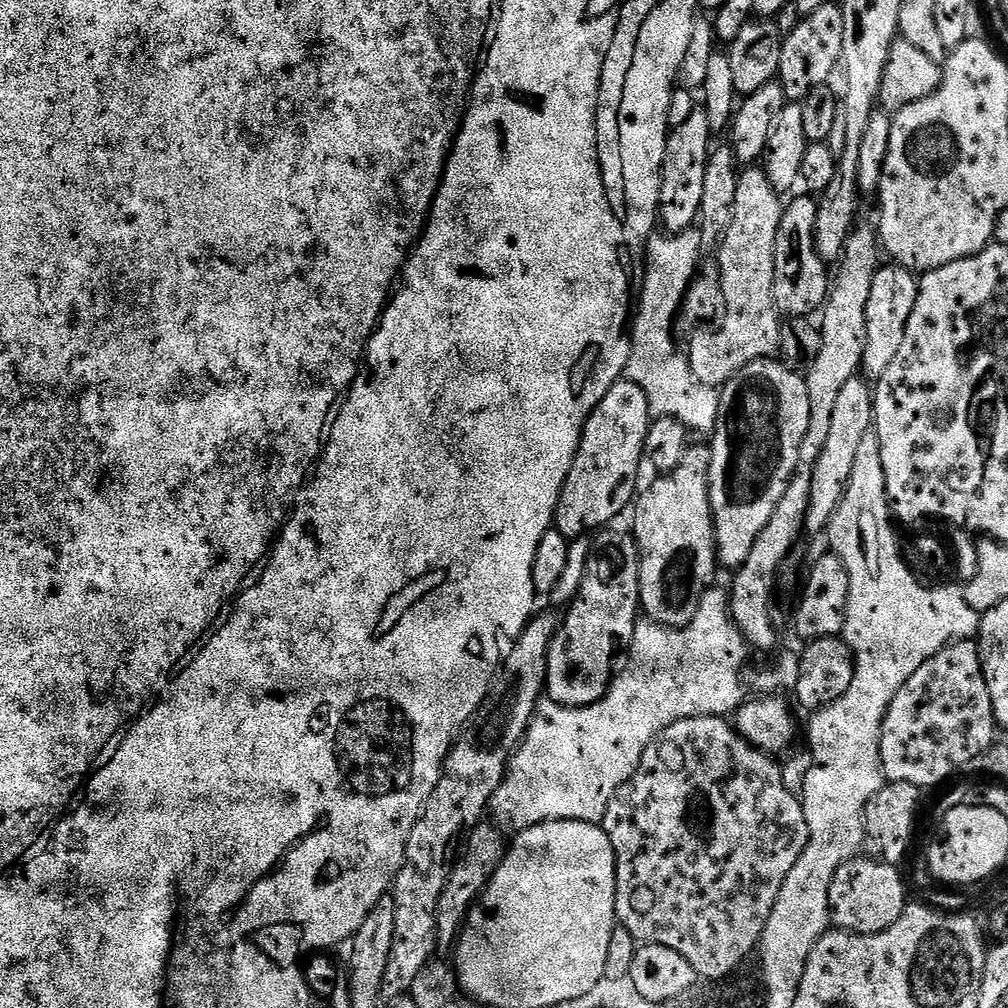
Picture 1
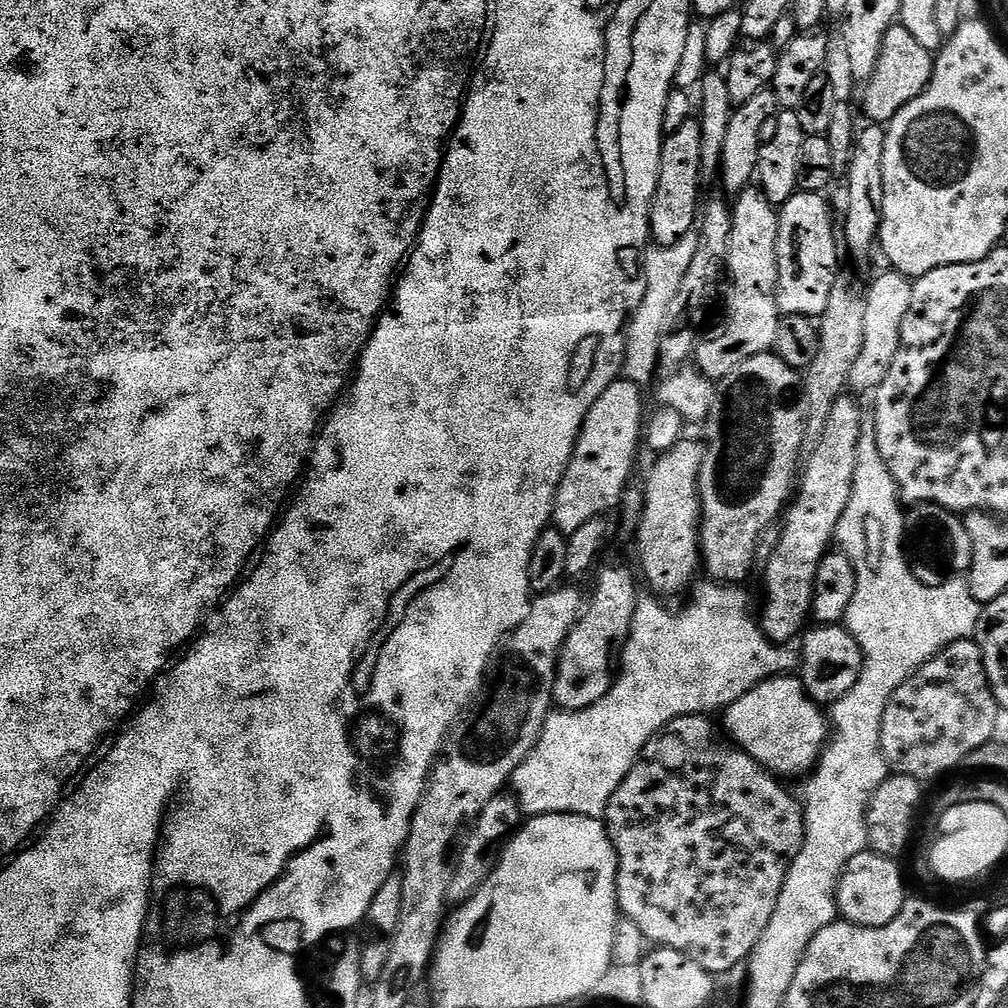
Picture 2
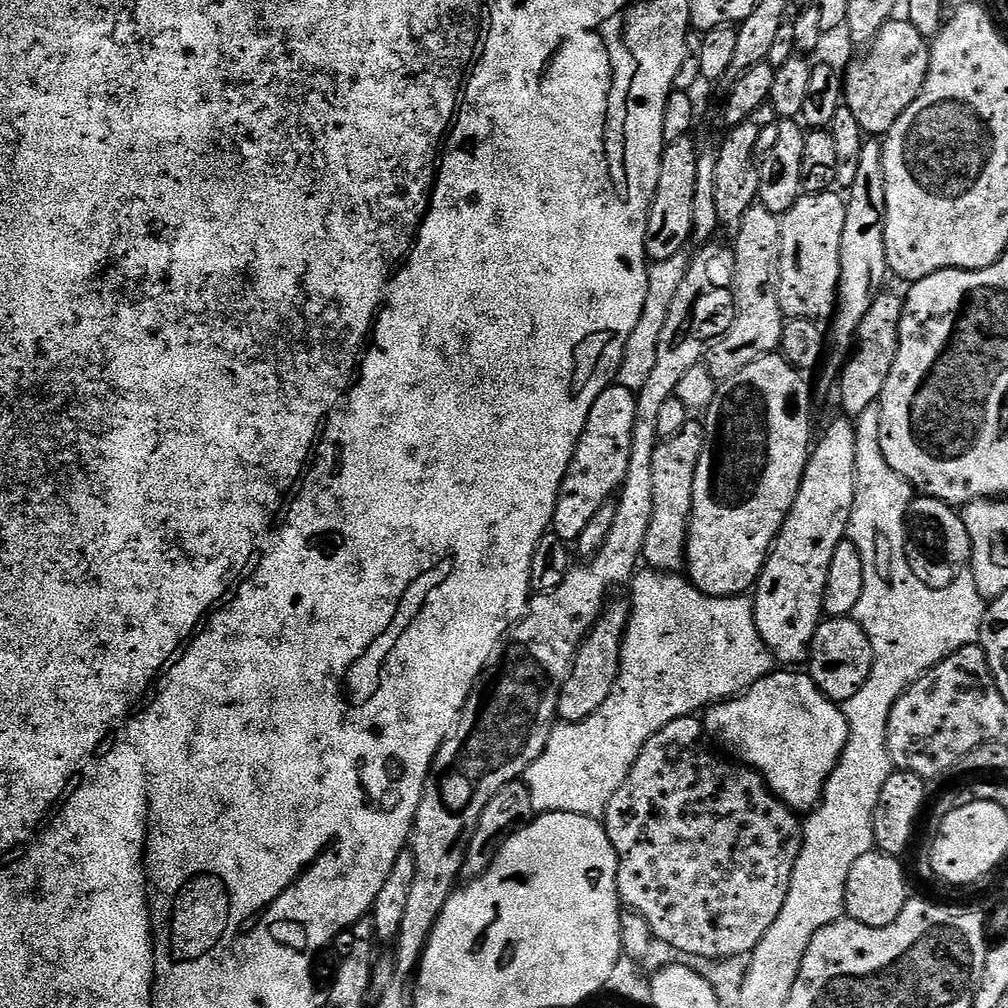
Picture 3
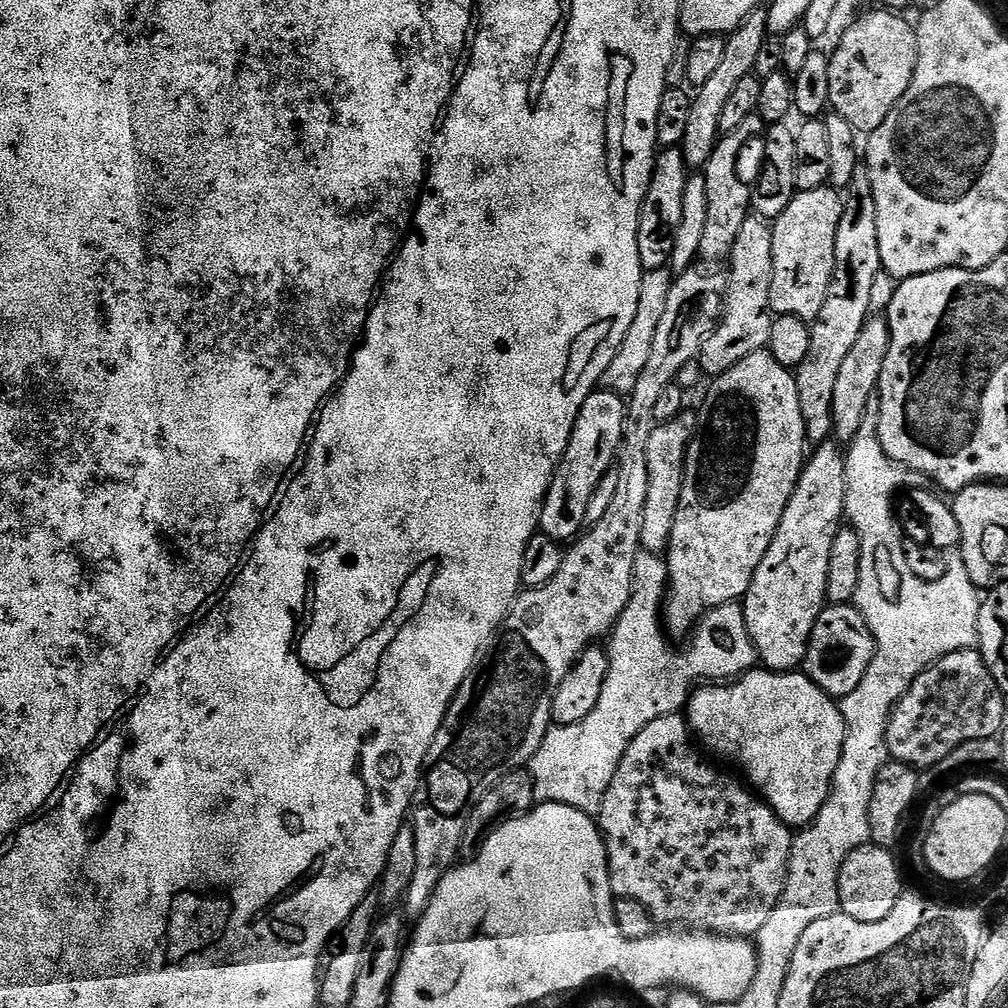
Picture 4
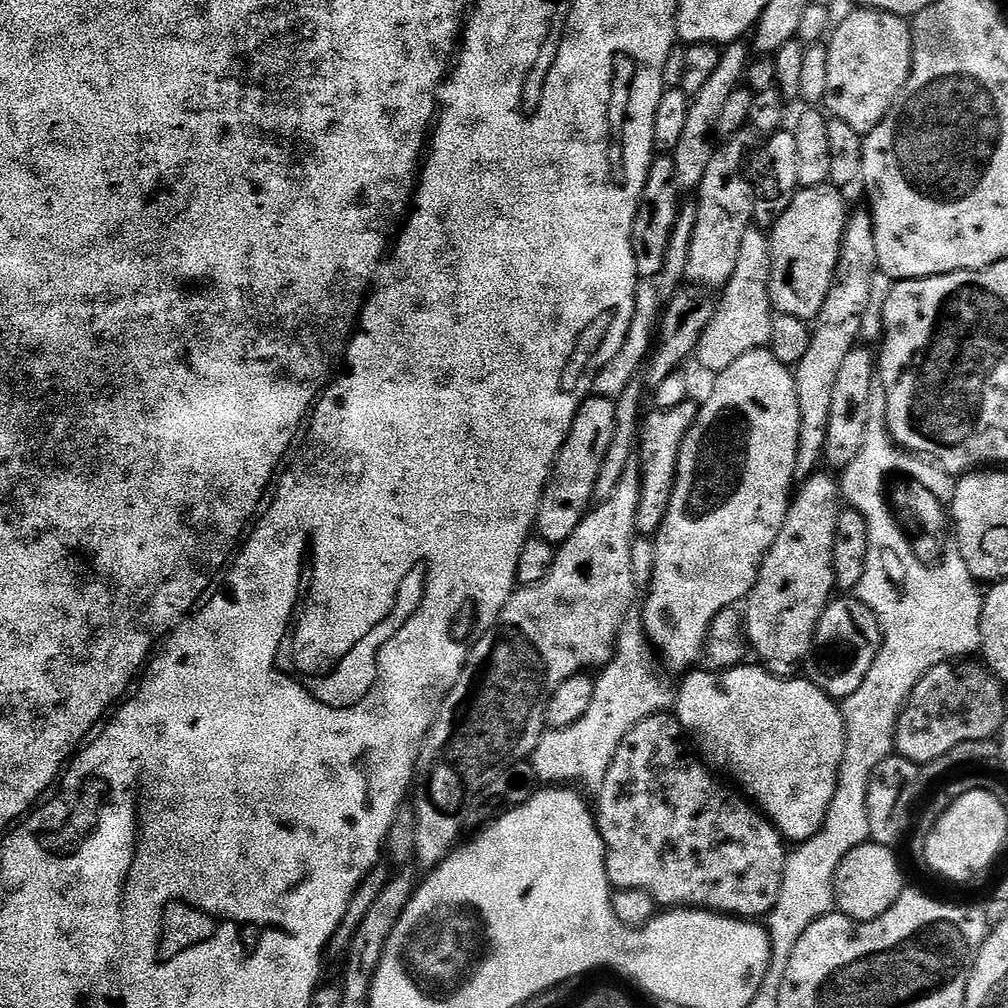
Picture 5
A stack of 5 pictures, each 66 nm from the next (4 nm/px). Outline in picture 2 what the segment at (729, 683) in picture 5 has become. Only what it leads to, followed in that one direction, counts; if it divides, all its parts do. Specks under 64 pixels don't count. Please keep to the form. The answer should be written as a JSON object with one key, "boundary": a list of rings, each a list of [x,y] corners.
{"boundary":[[[785,674],[776,676],[773,680],[763,680],[722,712],[725,728],[723,731],[727,739],[746,754],[750,754],[750,758],[754,758],[763,768],[767,768],[780,778],[807,777],[819,764],[820,755],[830,740],[830,720],[825,709],[810,699],[807,690],[804,689],[803,679],[796,677],[795,680],[794,677],[795,675]]]}

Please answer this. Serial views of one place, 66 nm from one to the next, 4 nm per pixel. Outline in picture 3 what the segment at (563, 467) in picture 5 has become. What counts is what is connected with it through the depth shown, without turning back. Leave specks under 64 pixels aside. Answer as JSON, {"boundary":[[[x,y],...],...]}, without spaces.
{"boundary":[[[618,382],[608,385],[602,394],[594,400],[590,406],[590,412],[586,418],[586,426],[582,430],[580,440],[572,455],[572,461],[568,463],[568,469],[564,474],[564,480],[560,484],[560,493],[554,506],[554,518],[551,531],[558,534],[558,538],[569,542],[579,541],[580,535],[586,530],[593,516],[605,507],[604,499],[619,489],[626,478],[626,466],[630,464],[630,434],[634,434],[634,414],[636,413],[636,392],[630,388],[623,388]]]}

